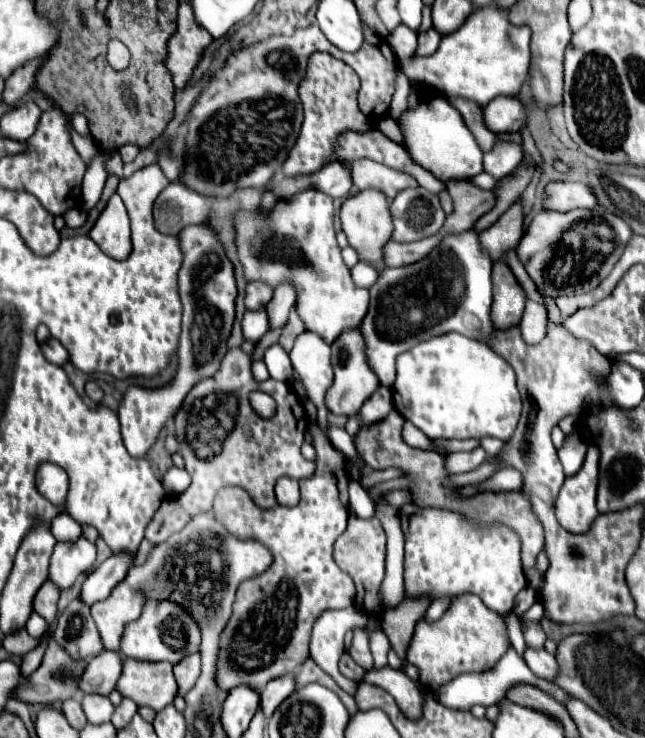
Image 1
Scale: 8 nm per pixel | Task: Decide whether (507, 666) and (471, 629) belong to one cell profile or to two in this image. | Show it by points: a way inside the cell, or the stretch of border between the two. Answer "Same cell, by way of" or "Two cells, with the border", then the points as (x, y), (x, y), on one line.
Two cells, with the border (434, 691), (442, 685), (452, 682), (458, 675), (491, 671), (507, 653), (509, 644)

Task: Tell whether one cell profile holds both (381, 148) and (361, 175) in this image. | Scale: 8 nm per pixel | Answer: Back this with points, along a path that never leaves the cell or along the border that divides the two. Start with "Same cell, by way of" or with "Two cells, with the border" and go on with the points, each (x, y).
Two cells, with the border (351, 162), (356, 159), (371, 159), (376, 161), (376, 163), (381, 163), (386, 165), (386, 167), (391, 167), (411, 175), (419, 183), (419, 186)

